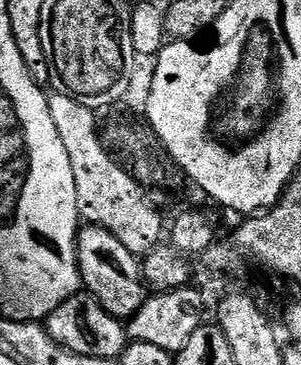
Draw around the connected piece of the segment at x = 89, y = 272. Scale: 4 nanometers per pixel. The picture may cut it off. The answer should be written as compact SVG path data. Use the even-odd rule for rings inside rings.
M86 224L77 235L77 266L81 272L81 284L112 317L134 317L147 296L147 286L142 262L132 254L111 231L102 226Z

